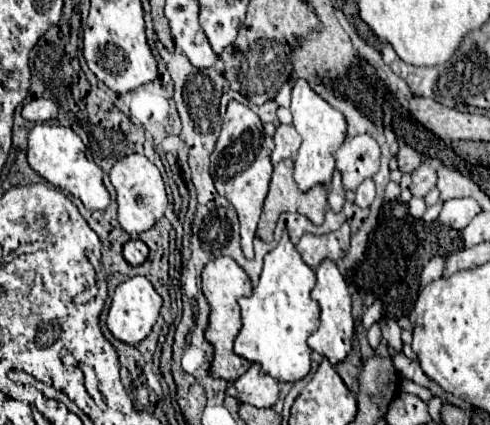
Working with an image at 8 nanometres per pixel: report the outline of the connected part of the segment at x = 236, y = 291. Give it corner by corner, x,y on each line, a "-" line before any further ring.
217,257
215,261
211,261
203,267
201,283
203,283
203,295
211,307
209,323
205,329
205,341
209,341
213,345
213,359
211,359
209,375
231,383
251,367
251,363
247,359
233,353
233,339
235,339
235,333
239,331
239,325
241,325
239,299
247,297
251,293
251,281
249,281
247,273
231,257

